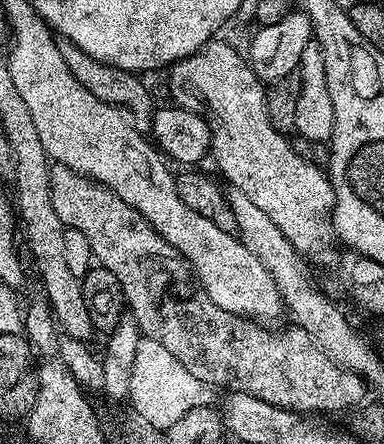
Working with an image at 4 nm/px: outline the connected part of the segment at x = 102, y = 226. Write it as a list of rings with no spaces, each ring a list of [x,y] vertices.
[[[55,166],[51,171],[51,197],[53,198],[53,210],[57,210],[57,218],[61,218],[63,227],[66,229],[81,230],[81,234],[85,234],[85,238],[89,238],[89,246],[91,247],[91,255],[102,267],[109,269],[113,274],[117,274],[117,278],[123,284],[123,297],[126,307],[129,309],[130,317],[144,337],[161,342],[161,346],[165,346],[165,350],[169,350],[169,354],[173,354],[173,358],[177,358],[177,362],[181,362],[181,366],[185,366],[185,370],[189,370],[189,374],[193,374],[193,378],[197,378],[205,385],[214,386],[216,389],[227,388],[226,390],[234,390],[252,395],[253,398],[259,398],[264,402],[272,403],[273,406],[284,408],[287,411],[300,414],[311,414],[307,412],[339,412],[342,408],[347,408],[350,404],[362,405],[363,388],[365,389],[365,381],[363,377],[357,373],[353,373],[345,368],[340,368],[322,350],[311,340],[309,334],[305,330],[288,326],[284,332],[271,332],[270,327],[257,324],[254,320],[248,320],[242,316],[234,316],[229,310],[221,310],[221,306],[217,306],[217,302],[213,302],[209,298],[209,294],[205,294],[205,290],[199,284],[199,281],[192,275],[190,264],[179,255],[177,250],[173,250],[173,246],[169,246],[169,242],[165,242],[165,238],[161,238],[161,234],[157,234],[157,230],[153,230],[153,226],[141,214],[137,214],[137,210],[133,206],[129,206],[129,202],[121,202],[121,198],[117,198],[117,194],[113,194],[113,190],[109,190],[103,184],[98,184],[96,180],[90,180],[88,176],[77,174],[73,170],[62,166]]]

